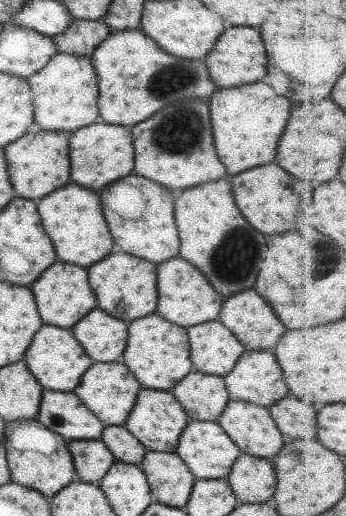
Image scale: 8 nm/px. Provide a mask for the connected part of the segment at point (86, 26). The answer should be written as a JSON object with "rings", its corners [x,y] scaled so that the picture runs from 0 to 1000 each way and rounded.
{"rings":[[[211,37],[208,47],[147,78],[168,103],[260,109],[318,64],[318,54],[289,39]]]}

